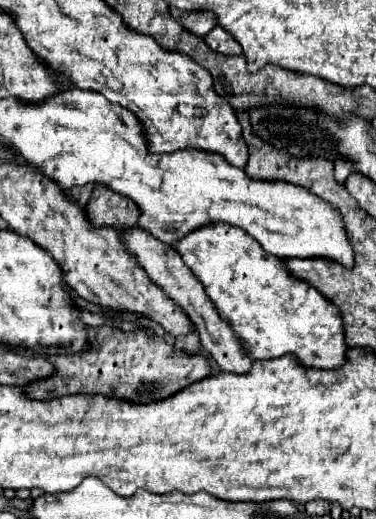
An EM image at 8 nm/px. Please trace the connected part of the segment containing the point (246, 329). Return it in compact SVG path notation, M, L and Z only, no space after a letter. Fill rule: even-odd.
M214 222L200 226L200 230L192 230L192 234L186 234L174 242L172 248L182 256L184 264L204 286L218 316L230 324L240 346L252 360L268 360L294 354L304 368L322 370L344 364L348 346L344 342L344 330L340 330L340 314L336 314L336 306L332 306L332 302L324 302L324 298L320 298L320 294L316 294L316 290L312 290L312 286L306 282L288 278L288 274L284 274L284 266L280 266L280 258L264 254L264 248L254 242L250 234L236 230L236 226L226 226L226 222Z

